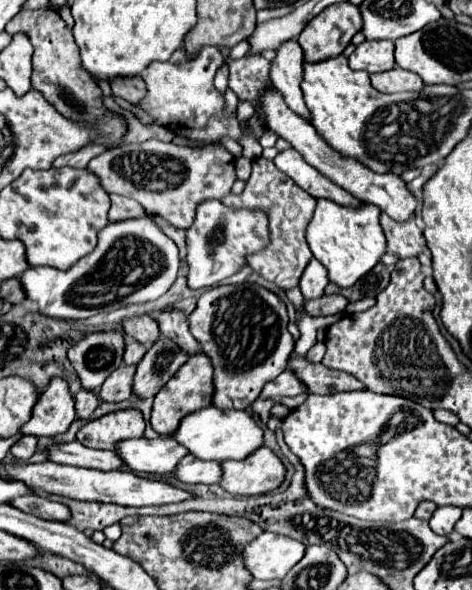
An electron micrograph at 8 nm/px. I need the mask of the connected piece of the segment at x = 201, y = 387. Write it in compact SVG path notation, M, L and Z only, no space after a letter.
M199 353L189 357L189 361L175 373L175 377L155 395L153 401L153 411L151 411L151 427L163 437L173 435L177 431L177 423L193 411L201 411L203 407L211 405L211 395L213 395L213 367L207 355Z

